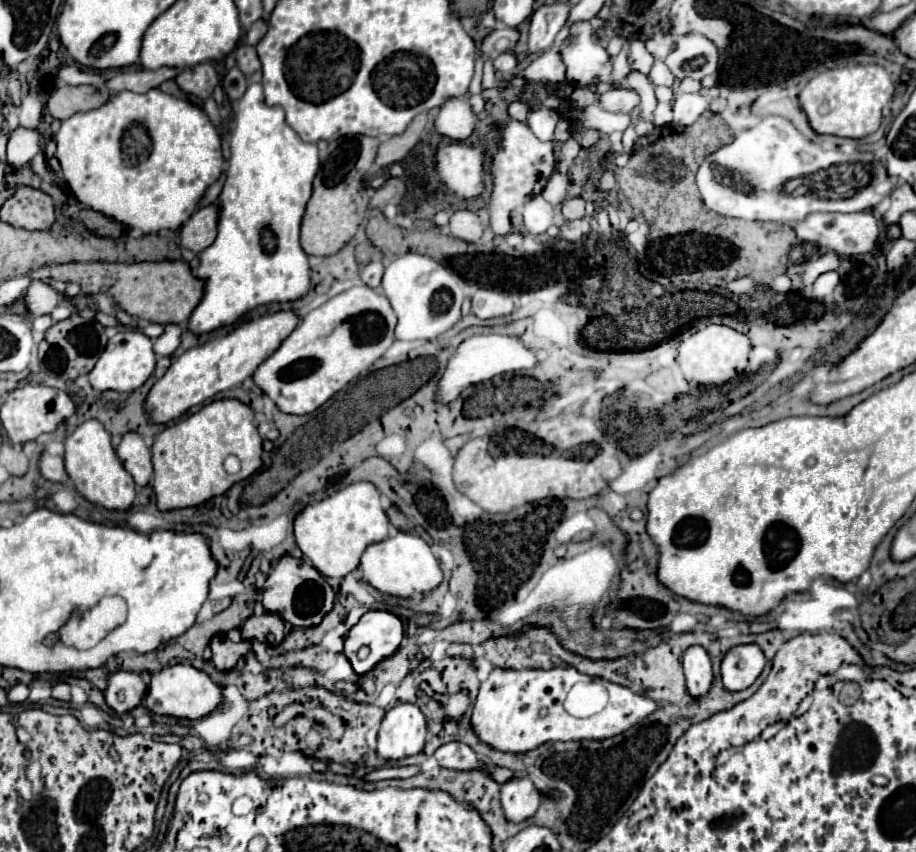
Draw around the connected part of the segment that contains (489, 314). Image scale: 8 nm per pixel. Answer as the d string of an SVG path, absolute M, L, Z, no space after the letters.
M479 289L471 301L473 315L477 315L483 321L495 317L507 317L513 313L513 309L515 309L513 301L503 291L495 289Z

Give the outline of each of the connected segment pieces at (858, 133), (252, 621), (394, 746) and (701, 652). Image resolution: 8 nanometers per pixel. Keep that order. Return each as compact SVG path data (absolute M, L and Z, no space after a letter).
M853 65L817 75L801 91L799 101L807 113L809 125L819 135L861 139L879 129L883 109L891 101L893 91L891 75L881 65Z
M263 613L249 617L241 627L243 639L257 639L267 645L279 645L285 637L283 631L283 619L275 613Z
M399 703L389 709L377 735L377 755L387 761L399 761L417 755L425 745L427 723L421 709L413 703Z
M699 645L689 647L683 657L683 669L685 669L687 693L693 699L701 699L703 695L707 695L713 683L713 669L707 651Z

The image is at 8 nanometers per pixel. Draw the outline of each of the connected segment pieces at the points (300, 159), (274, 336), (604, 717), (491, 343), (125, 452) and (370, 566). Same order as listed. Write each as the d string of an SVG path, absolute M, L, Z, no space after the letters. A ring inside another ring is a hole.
M251 83L245 95L235 103L235 129L229 139L229 145L231 159L227 169L227 181L219 195L221 213L217 225L217 239L213 245L199 253L201 265L197 269L197 277L205 281L203 299L193 309L187 321L187 329L195 335L211 333L223 325L233 325L245 313L257 309L259 305L297 301L307 295L311 285L307 253L303 253L299 243L299 227L301 217L305 213L305 205L311 197L313 177L319 169L317 145L299 139L299 135L285 123L285 113L283 109L279 109L279 105L265 105L263 87L259 83ZM265 231L271 231L277 239L273 255L267 253L261 245Z
M279 311L275 315L261 315L253 321L239 325L225 337L217 337L205 345L193 347L177 357L167 373L151 387L145 399L145 415L151 423L169 423L173 419L183 417L193 405L211 399L215 393L231 389L245 379L249 379L255 369L281 345L283 337L287 337L295 325L297 315L293 311Z
M491 669L489 677L481 683L479 695L473 705L471 715L471 727L481 743L485 743L491 749L505 751L505 753L525 753L531 749L537 749L543 743L549 741L603 741L607 737L615 737L619 733L625 733L631 729L637 721L651 715L657 709L657 703L653 699L645 699L637 693L633 693L627 687L609 683L605 679L595 679L589 675L579 673L577 669ZM547 707L549 715L541 717L539 709Z
M477 335L461 343L457 353L449 359L447 369L439 381L439 401L449 403L459 397L459 393L477 383L485 383L495 375L507 373L507 371L521 371L521 369L531 369L537 363L535 353L527 347L521 345L519 339L515 337L505 337L505 335Z
M127 433L121 439L121 445L117 449L117 457L121 459L123 467L131 473L135 483L139 487L145 487L153 475L151 465L151 449L145 445L141 435Z
M397 531L393 537L387 537L385 541L367 547L361 557L359 569L371 587L375 587L381 593L395 595L401 599L429 593L435 587L439 587L439 583L443 581L441 567L437 559L433 557L429 545L421 537L415 537L403 531Z

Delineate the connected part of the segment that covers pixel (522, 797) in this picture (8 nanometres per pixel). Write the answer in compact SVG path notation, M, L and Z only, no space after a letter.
M517 773L515 779L501 785L501 807L511 823L521 823L535 815L541 803L541 793L527 775Z

